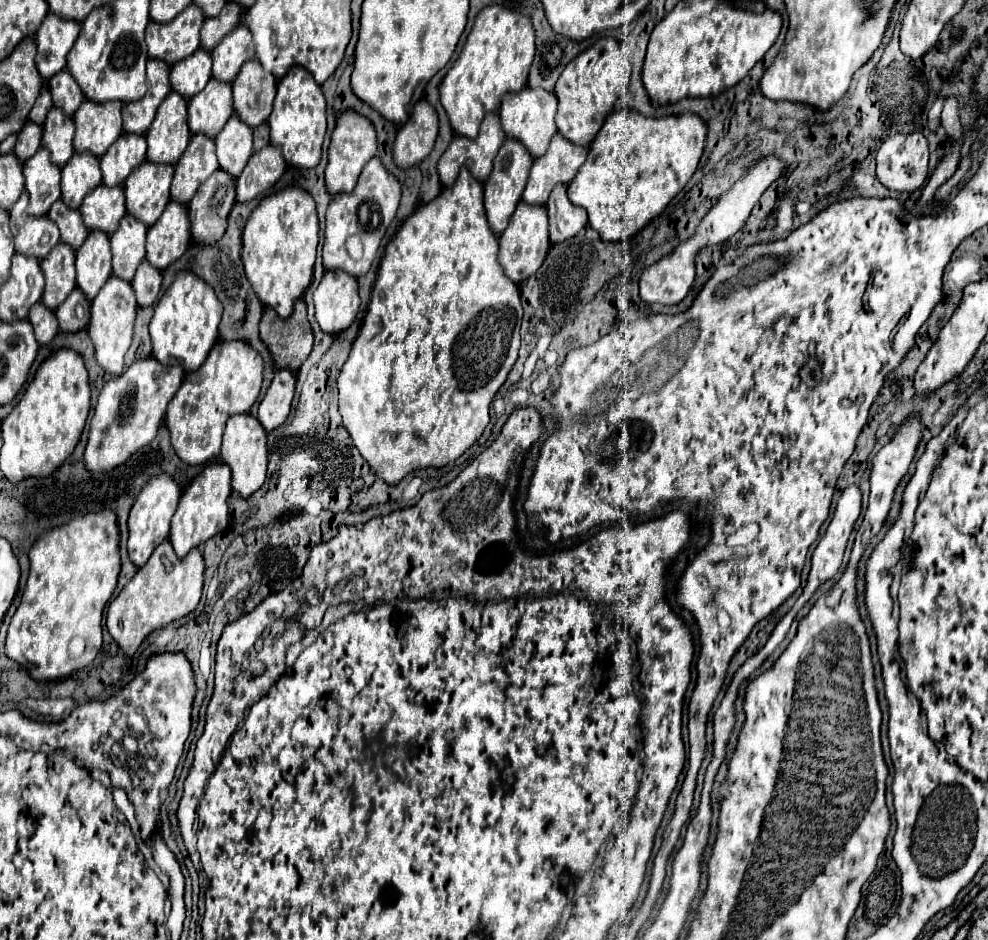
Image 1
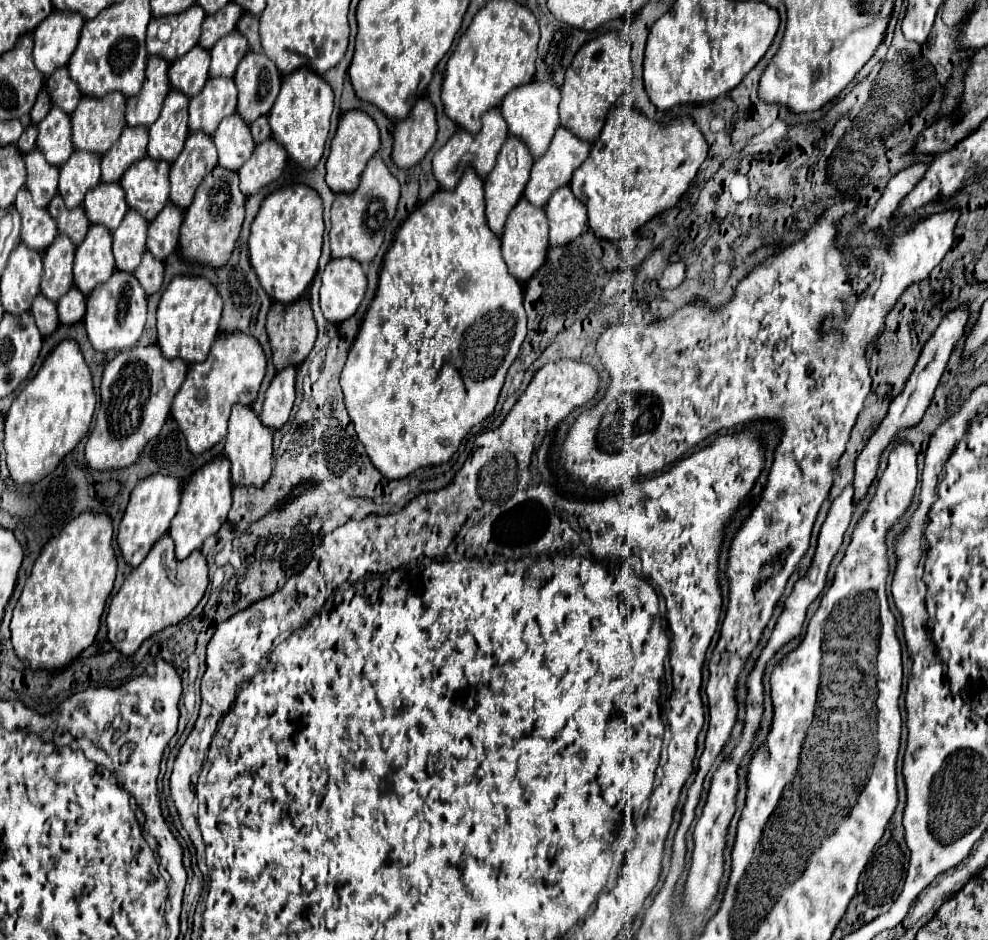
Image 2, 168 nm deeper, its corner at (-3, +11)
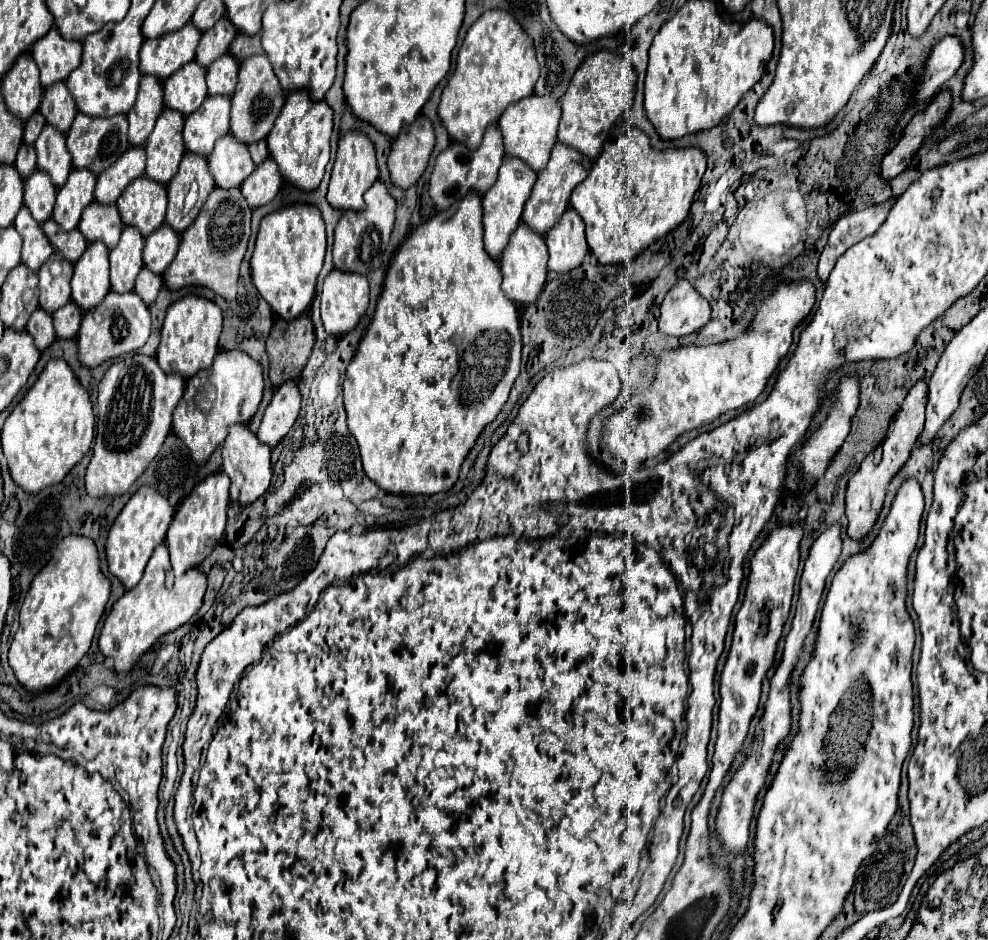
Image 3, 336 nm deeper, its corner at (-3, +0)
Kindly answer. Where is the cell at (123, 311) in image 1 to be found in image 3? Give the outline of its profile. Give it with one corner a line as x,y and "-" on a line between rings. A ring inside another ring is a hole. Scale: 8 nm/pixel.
111,290
97,308
91,308
83,314
81,330
77,336
79,360
81,364
87,364
89,368
93,368
103,364
105,360
135,352
147,342
149,332
151,332
151,318
145,302
135,292
119,294

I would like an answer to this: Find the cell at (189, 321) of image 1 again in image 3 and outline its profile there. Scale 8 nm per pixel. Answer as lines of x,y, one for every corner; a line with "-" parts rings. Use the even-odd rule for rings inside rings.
185,296
173,302
165,314
161,328
161,344
157,348
157,362
163,372
179,374
183,378
195,376
199,370
207,370
213,364
213,358
219,352
217,340
221,334
223,316
221,308
215,302
201,296

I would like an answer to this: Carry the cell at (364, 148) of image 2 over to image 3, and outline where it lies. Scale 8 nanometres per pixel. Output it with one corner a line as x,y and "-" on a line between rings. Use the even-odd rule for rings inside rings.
349,130
339,140
339,150
335,158
335,166
331,172
327,200
337,210
357,210
363,208
363,194
365,190
377,180
377,160
375,160
375,146
373,142
359,130

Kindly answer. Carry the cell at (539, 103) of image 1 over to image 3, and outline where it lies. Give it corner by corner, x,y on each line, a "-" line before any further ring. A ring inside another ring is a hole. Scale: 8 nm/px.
531,94
525,100
519,100
519,102
511,104
501,114
501,118
497,122
501,132
503,132
503,142
505,142
507,154
525,160
525,164
529,164
535,172
545,168
545,164
549,162
551,148
557,142
557,124
559,124
559,118
561,118
561,106
551,96

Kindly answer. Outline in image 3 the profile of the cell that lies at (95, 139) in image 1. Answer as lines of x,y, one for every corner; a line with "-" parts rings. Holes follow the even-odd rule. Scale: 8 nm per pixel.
79,112
75,116
73,126
67,132
67,148
71,152
75,168
89,168
95,174
103,172
125,152
125,148
129,148
127,118
123,114
111,116
111,118
97,118
97,116
87,116

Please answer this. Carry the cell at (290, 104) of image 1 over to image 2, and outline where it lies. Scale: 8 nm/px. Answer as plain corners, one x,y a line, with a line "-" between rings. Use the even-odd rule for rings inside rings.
301,67
283,79
279,97
269,113
269,125
273,139
285,147
289,159
303,169
313,169
325,149
329,119
333,113
333,89
317,73

